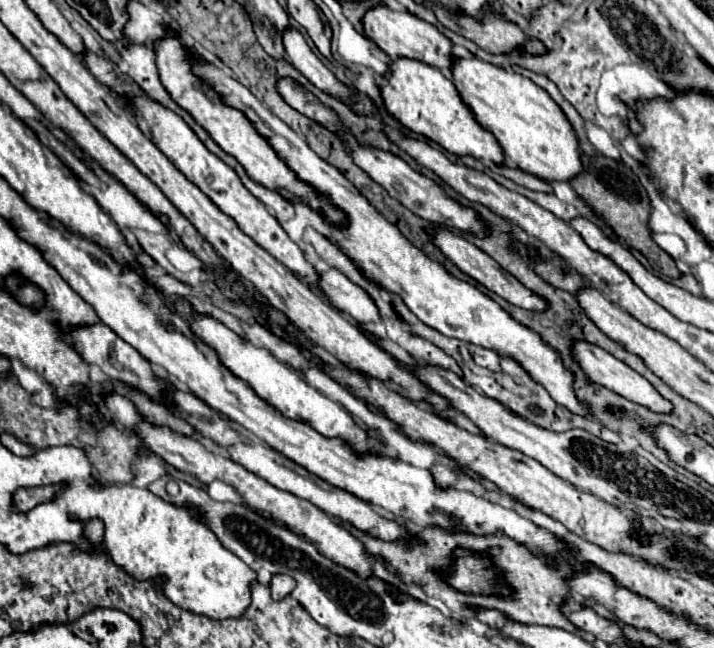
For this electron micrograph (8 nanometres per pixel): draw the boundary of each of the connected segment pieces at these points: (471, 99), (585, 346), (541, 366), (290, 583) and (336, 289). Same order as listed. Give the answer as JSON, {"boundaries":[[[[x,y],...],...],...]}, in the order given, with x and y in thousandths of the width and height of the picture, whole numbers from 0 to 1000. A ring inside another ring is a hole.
{"boundaries":[[[[636,85],[630,110],[633,128],[653,165],[664,174],[667,187],[695,211],[706,239],[714,242],[731,264],[739,264],[762,279],[796,279],[815,264],[807,208],[787,168],[759,134],[717,106],[703,106],[667,88],[653,91]]],[[[807,526],[804,529],[804,545],[807,545],[807,554],[812,560],[812,566],[824,576],[824,585],[826,588],[835,588],[857,603],[863,603],[866,610],[877,613],[880,619],[888,619],[916,637],[941,637],[941,622],[936,616],[930,616],[908,585],[902,585],[896,576],[885,573],[885,566],[880,566],[877,560],[871,560],[868,554],[863,554],[860,548],[854,548],[852,542],[829,532],[829,529],[821,529],[821,526]]],[[[289,94],[272,100],[272,113],[291,131],[297,131],[297,137],[308,144],[319,162],[339,168],[345,181],[359,193],[361,205],[378,218],[378,224],[403,252],[403,258],[417,267],[423,279],[457,298],[462,310],[487,332],[487,347],[482,353],[465,350],[471,372],[482,378],[493,400],[504,403],[507,415],[521,421],[524,431],[532,434],[541,449],[560,455],[571,477],[588,495],[594,495],[599,505],[608,505],[619,517],[650,523],[664,532],[692,539],[700,548],[720,551],[728,563],[734,563],[734,569],[745,579],[748,588],[759,591],[768,600],[779,622],[796,628],[807,640],[826,644],[826,625],[810,616],[804,606],[804,576],[790,566],[782,542],[768,532],[751,511],[725,498],[714,483],[709,483],[692,461],[686,461],[669,443],[636,427],[619,406],[602,400],[591,384],[585,384],[569,363],[563,363],[563,356],[552,344],[546,344],[532,326],[527,326],[527,319],[521,319],[515,307],[510,307],[510,301],[504,301],[504,295],[499,295],[499,289],[493,289],[493,282],[487,282],[487,276],[482,276],[476,264],[471,264],[471,258],[454,252],[454,245],[448,245],[423,211],[417,211],[403,193],[384,181],[342,131],[336,131],[325,110],[319,110],[319,103],[308,103],[297,94]]],[[[384,887],[381,897],[378,897],[381,924],[384,927],[395,927],[401,918],[409,915],[412,906],[415,906],[415,897],[406,887]]],[[[462,415],[459,421],[448,421],[448,427],[451,434],[443,449],[451,452],[468,477],[485,483],[504,498],[535,495],[524,461],[507,443],[499,443],[499,437],[493,437],[485,424],[471,415]]]]}

